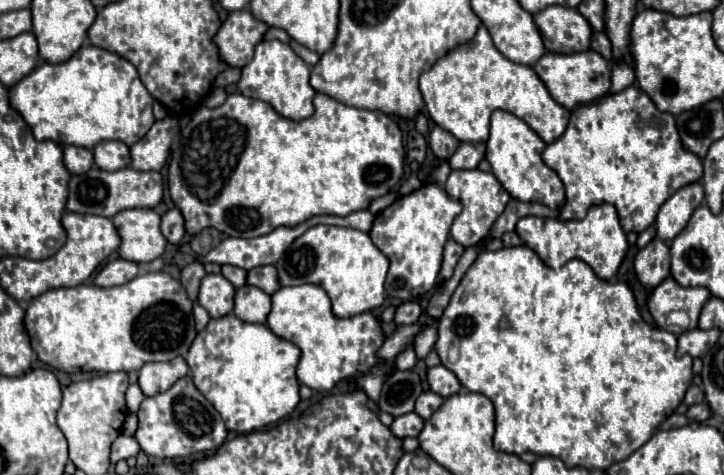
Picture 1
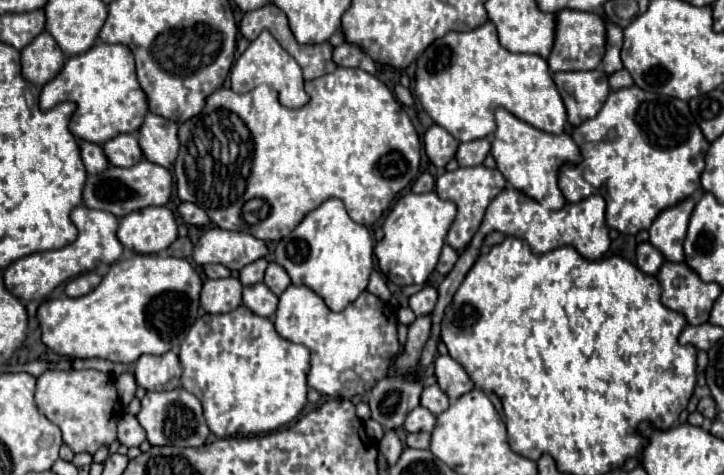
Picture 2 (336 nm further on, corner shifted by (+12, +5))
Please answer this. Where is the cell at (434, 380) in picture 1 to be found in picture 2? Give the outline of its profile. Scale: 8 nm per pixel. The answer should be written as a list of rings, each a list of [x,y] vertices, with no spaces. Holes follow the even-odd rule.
[[[438,355],[436,357],[434,375],[436,375],[440,389],[448,395],[450,403],[454,403],[460,395],[468,393],[474,387],[474,383],[466,375],[466,371],[450,355]]]

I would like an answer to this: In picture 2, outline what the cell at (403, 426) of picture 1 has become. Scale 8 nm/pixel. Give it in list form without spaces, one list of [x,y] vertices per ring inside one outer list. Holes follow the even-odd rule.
[[[416,407],[404,421],[404,429],[408,433],[420,433],[420,431],[432,431],[432,427],[436,425],[436,417],[424,409],[424,407]]]

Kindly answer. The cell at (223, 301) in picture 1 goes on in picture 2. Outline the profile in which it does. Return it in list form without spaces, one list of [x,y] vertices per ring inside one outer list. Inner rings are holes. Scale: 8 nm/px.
[[[234,277],[206,279],[200,301],[206,313],[228,313],[242,303],[242,283]]]

